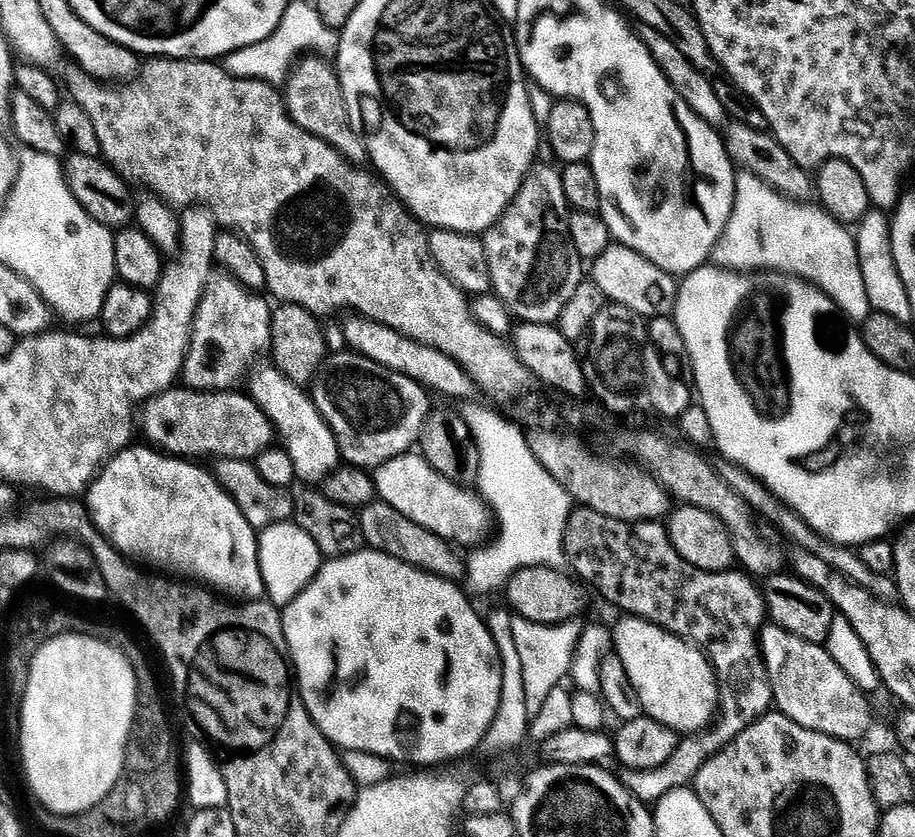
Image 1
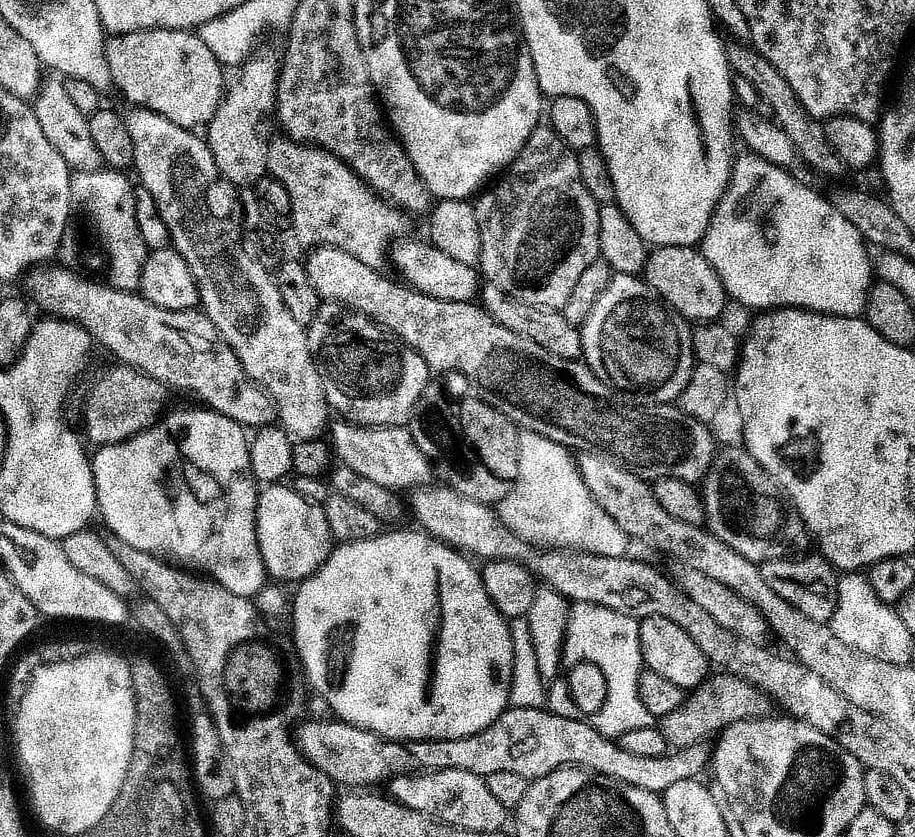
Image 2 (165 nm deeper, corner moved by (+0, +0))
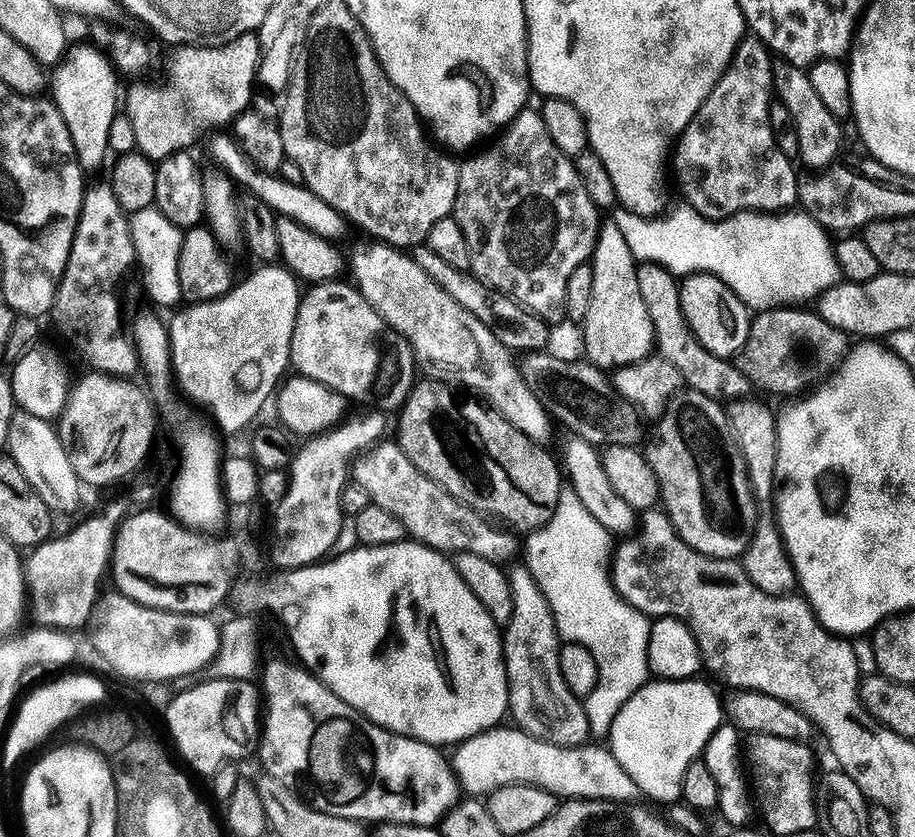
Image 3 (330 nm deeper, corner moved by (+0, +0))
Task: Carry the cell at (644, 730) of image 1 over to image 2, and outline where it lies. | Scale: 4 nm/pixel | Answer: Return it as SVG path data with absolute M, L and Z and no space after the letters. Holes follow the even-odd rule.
M714 674L704 681L681 708L661 719L660 729L671 747L678 750L690 748L697 742L717 737L738 721L767 717L770 712L768 704L770 705L769 699L756 686L738 677Z

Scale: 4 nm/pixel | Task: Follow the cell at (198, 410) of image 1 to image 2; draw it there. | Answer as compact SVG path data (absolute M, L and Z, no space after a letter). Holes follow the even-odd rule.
M116 367L120 368L110 369L93 386L92 393L88 396L88 409L84 412L84 424L88 427L87 439L92 439L100 448L125 444L133 436L141 436L165 415L169 407L170 389L167 385L142 374L137 368Z

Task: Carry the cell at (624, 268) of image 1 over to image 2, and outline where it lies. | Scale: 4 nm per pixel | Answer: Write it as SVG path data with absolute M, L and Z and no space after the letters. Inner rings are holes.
M656 248L648 257L646 277L648 284L677 312L695 322L716 322L730 305L728 291L724 289L722 278L710 266L703 251L696 248Z

